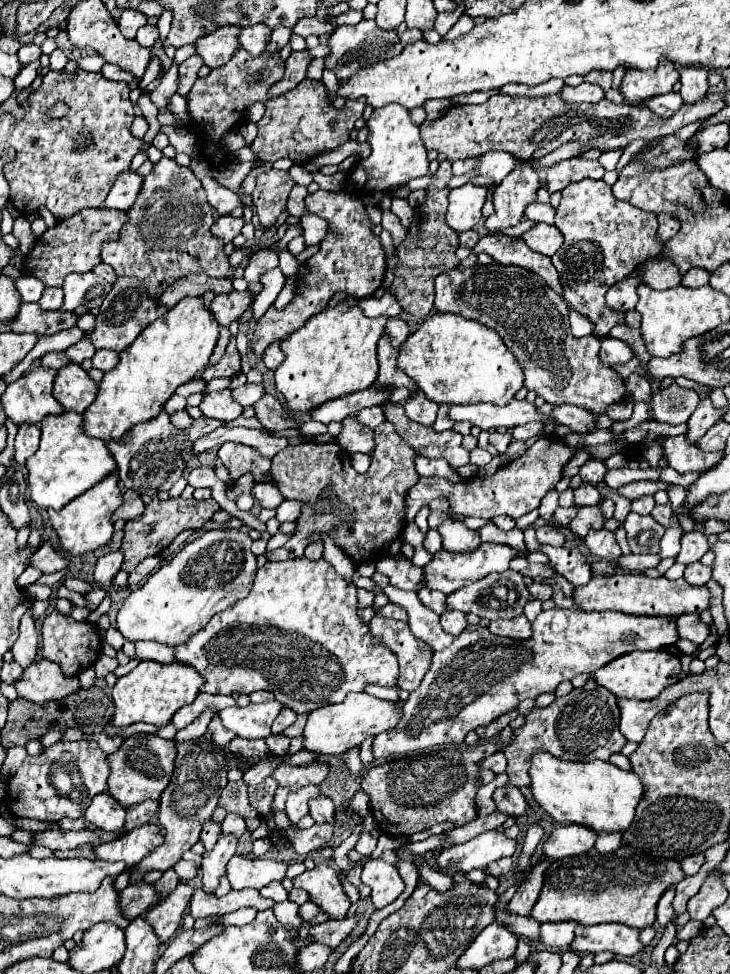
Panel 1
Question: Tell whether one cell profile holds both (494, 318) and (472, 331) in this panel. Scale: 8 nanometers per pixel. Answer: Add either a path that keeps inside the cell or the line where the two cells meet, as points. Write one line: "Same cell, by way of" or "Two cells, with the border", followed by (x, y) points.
Two cells, with the border (439, 311), (463, 316), (463, 318), (468, 318), (469, 320), (476, 320), (496, 330), (497, 334), (503, 339), (505, 346), (513, 354)

